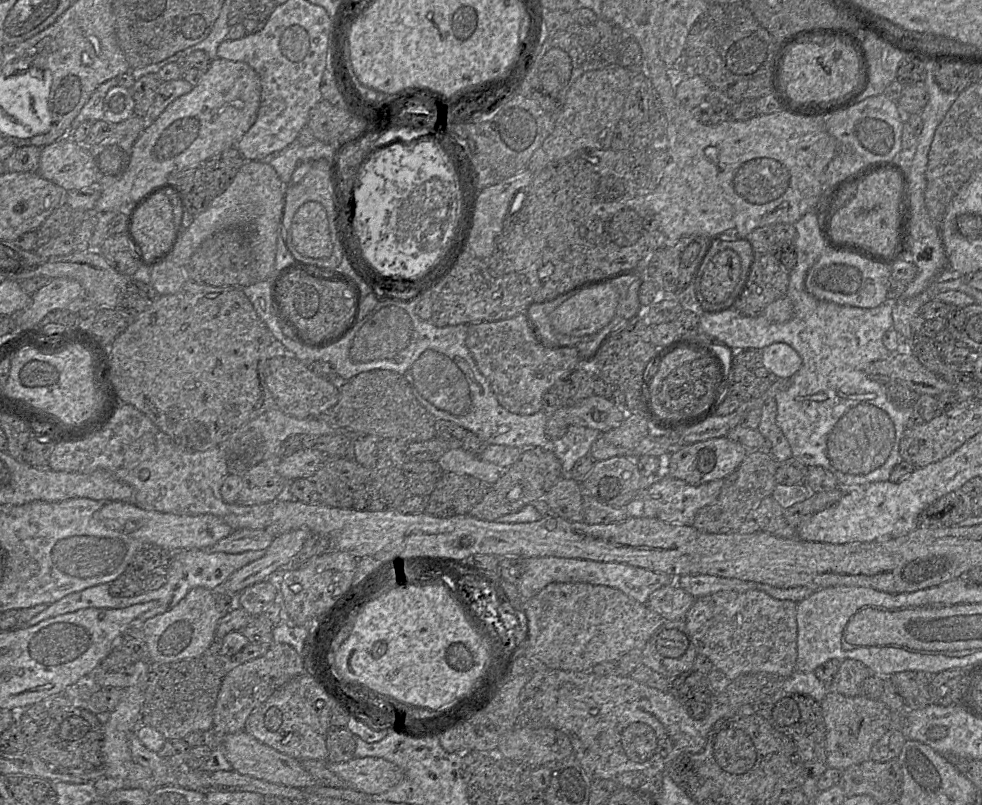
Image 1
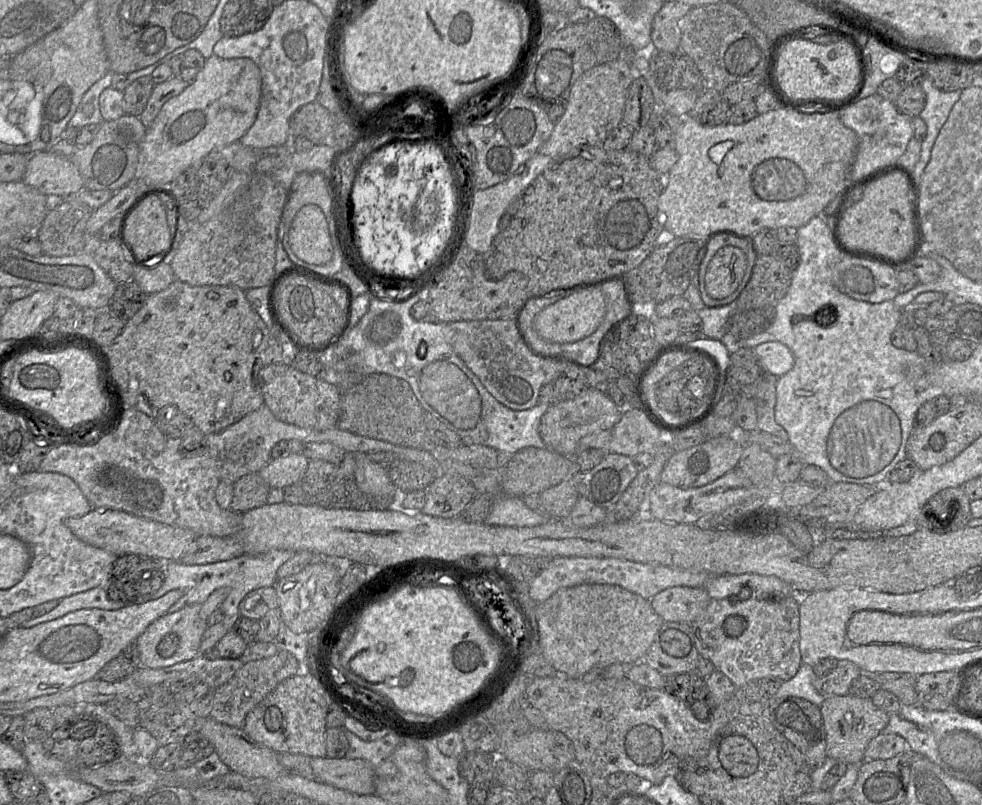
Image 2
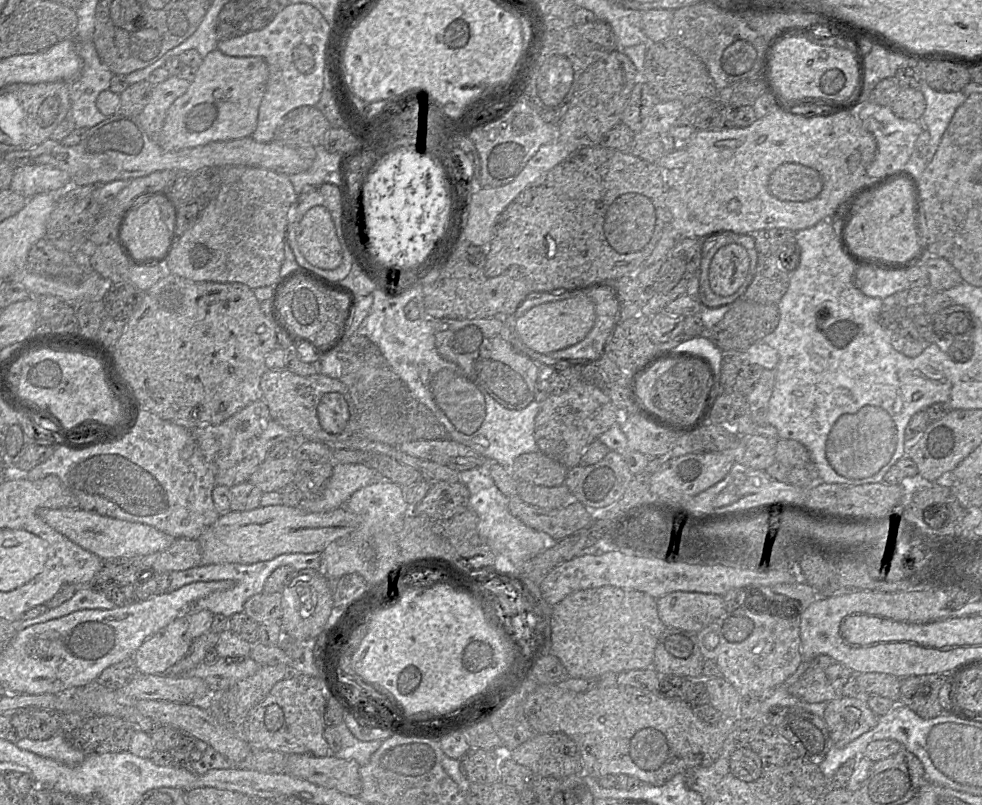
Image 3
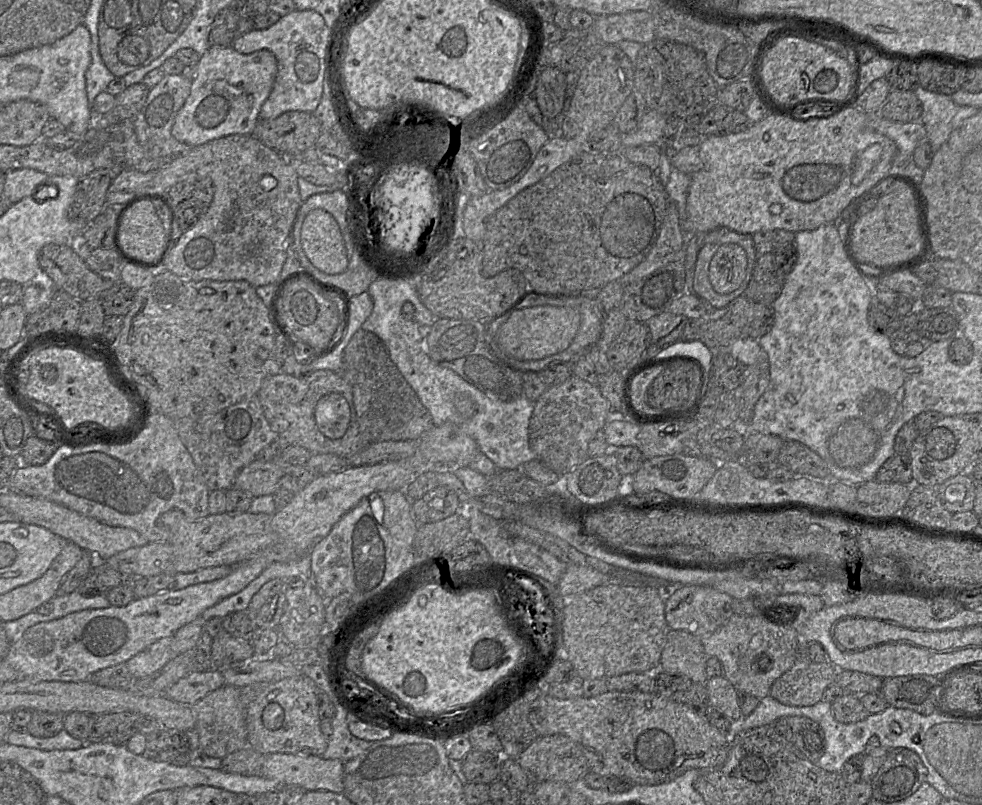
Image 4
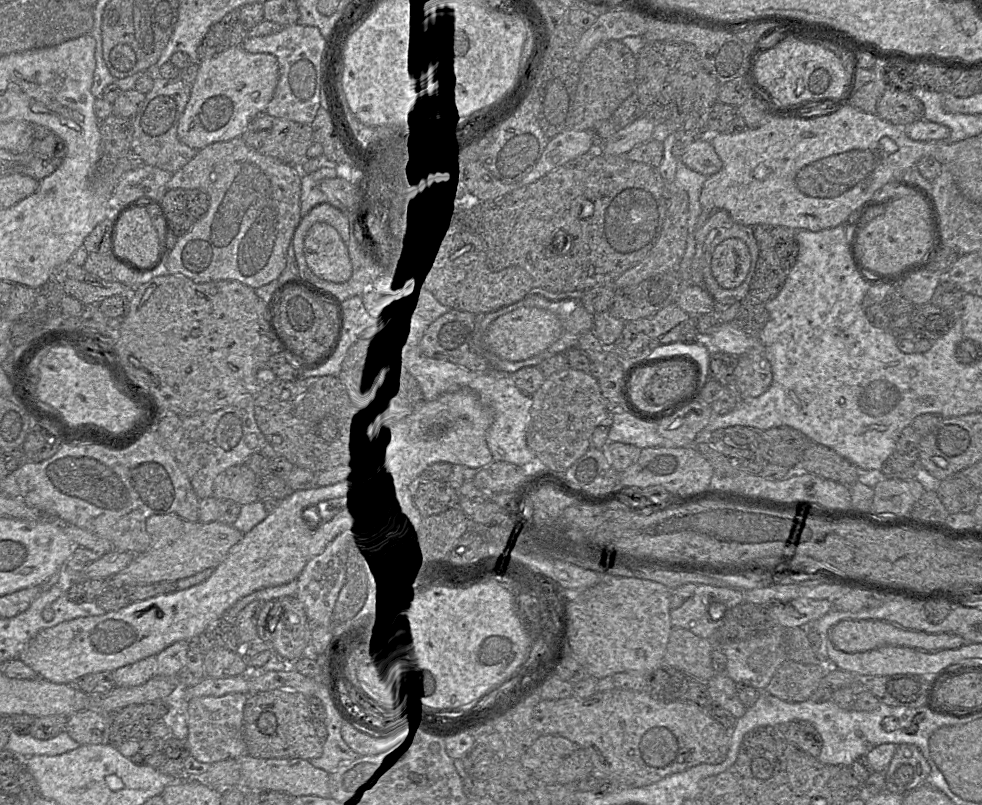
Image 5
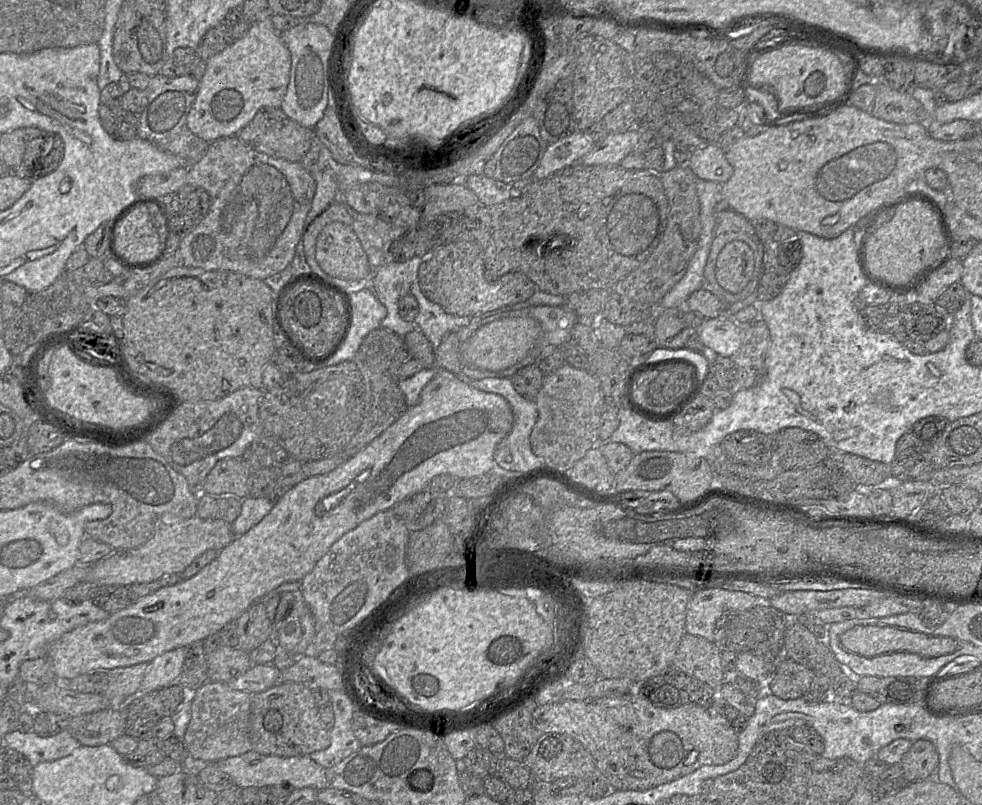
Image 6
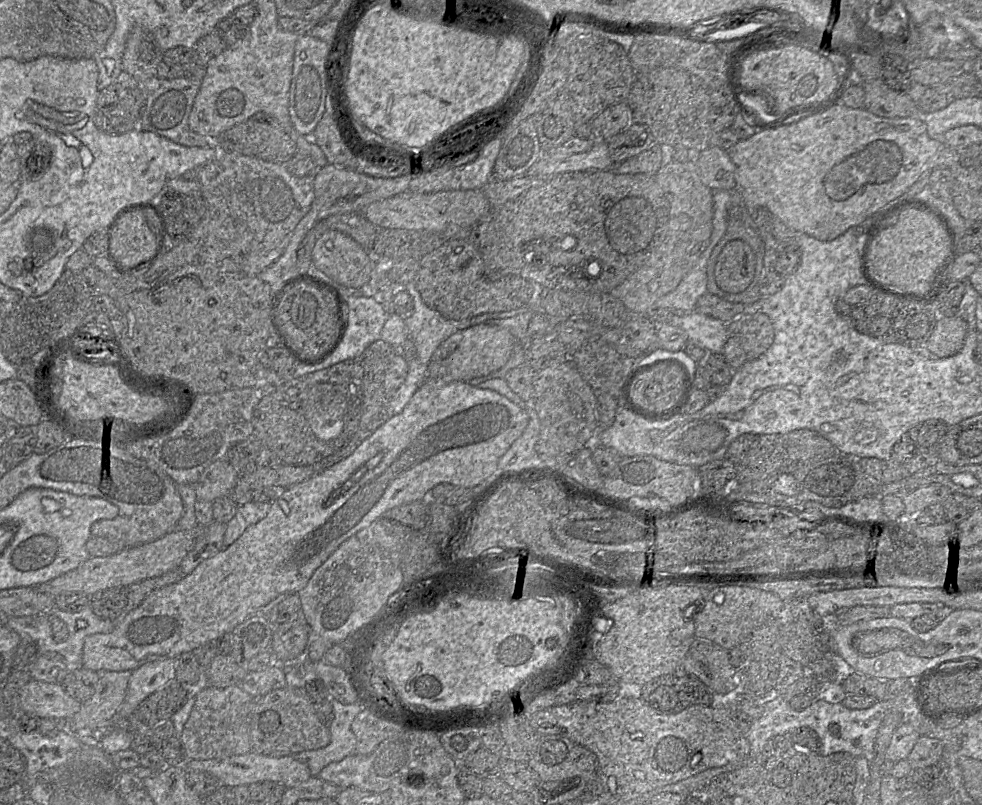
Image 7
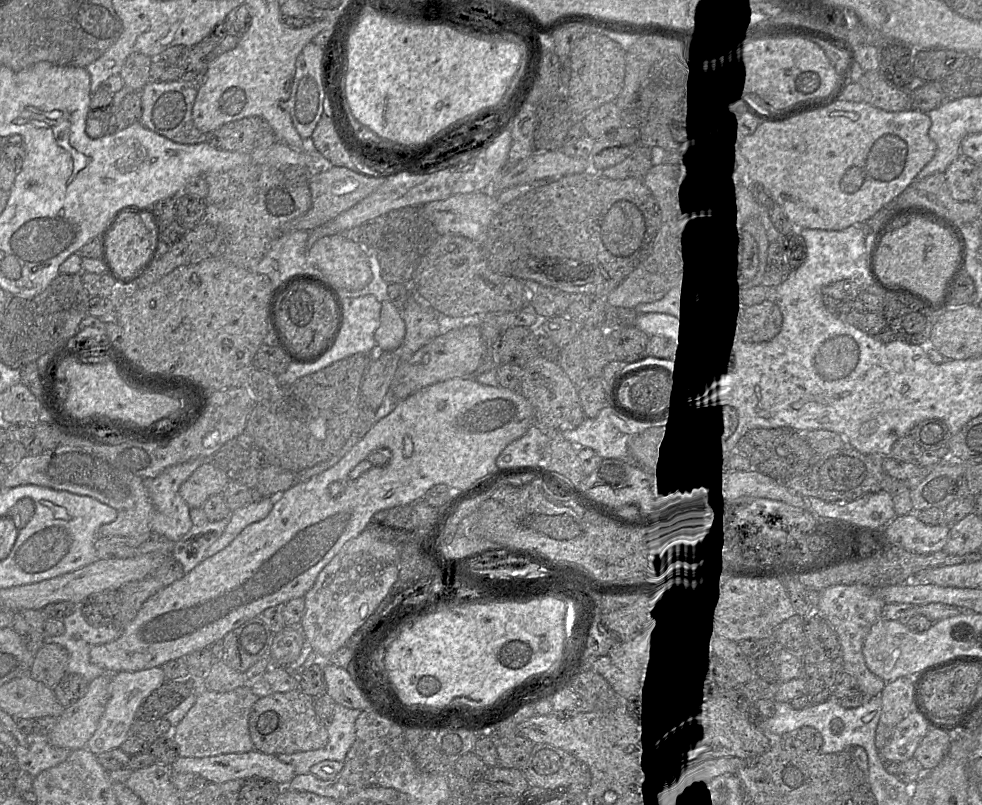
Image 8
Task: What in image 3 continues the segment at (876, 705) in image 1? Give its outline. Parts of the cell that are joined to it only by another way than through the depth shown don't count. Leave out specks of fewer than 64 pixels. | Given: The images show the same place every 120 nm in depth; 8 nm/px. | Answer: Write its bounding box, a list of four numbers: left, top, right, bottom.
[824,696,878,748]

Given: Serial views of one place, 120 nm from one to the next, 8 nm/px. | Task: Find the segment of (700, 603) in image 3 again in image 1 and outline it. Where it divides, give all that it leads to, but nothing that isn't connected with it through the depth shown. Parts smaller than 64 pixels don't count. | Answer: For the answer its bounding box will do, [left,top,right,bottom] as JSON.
[646,583,695,621]

